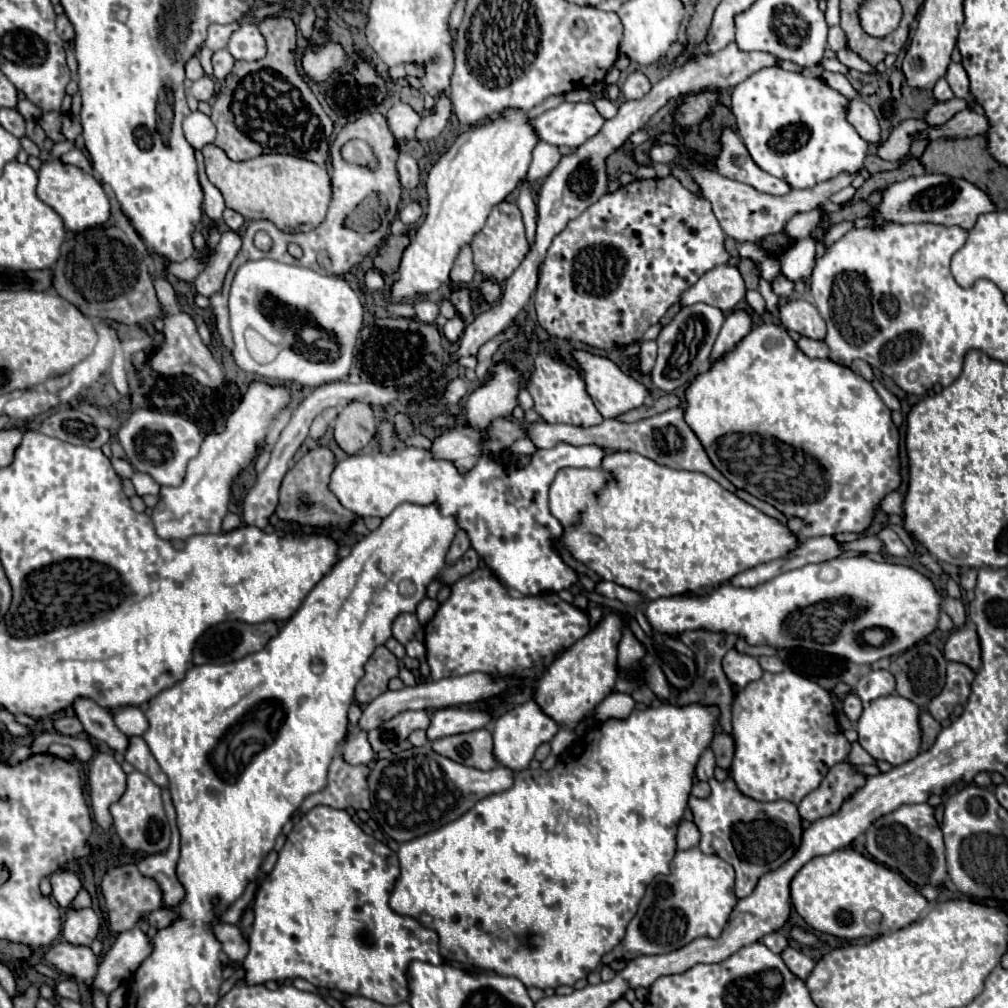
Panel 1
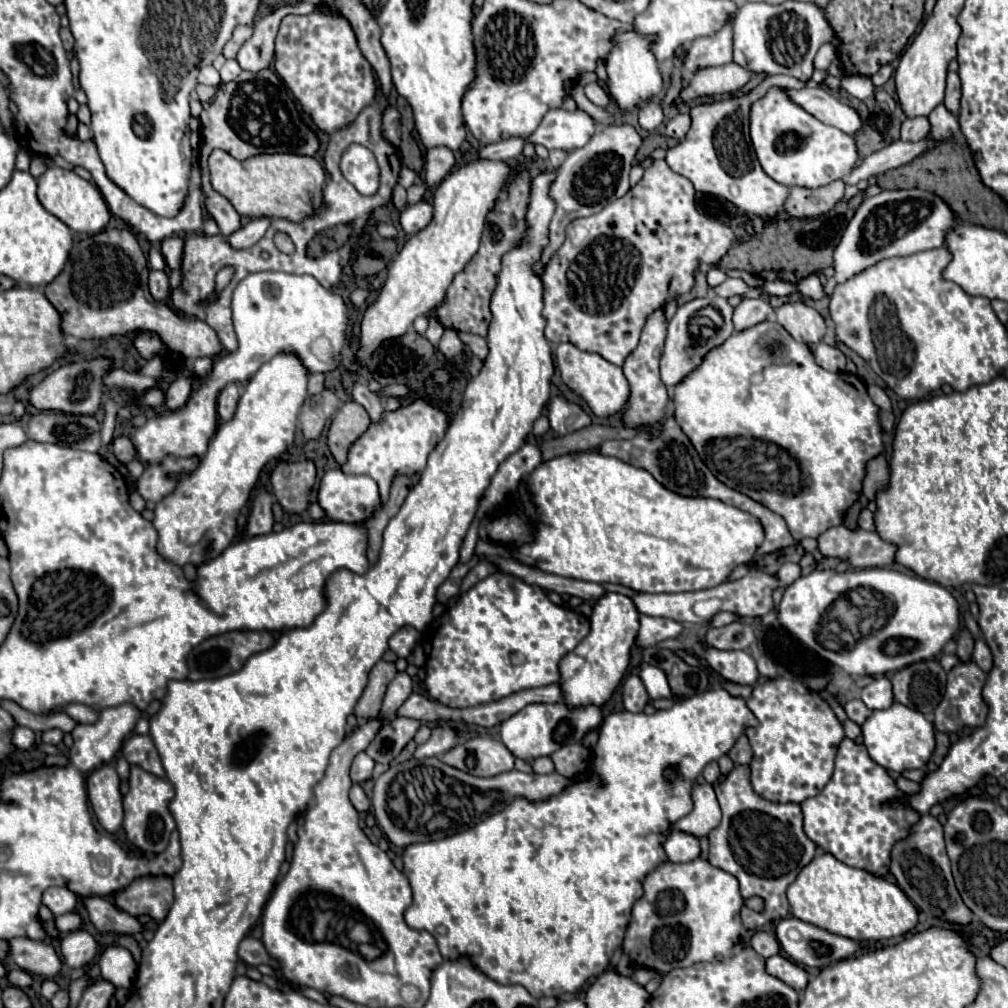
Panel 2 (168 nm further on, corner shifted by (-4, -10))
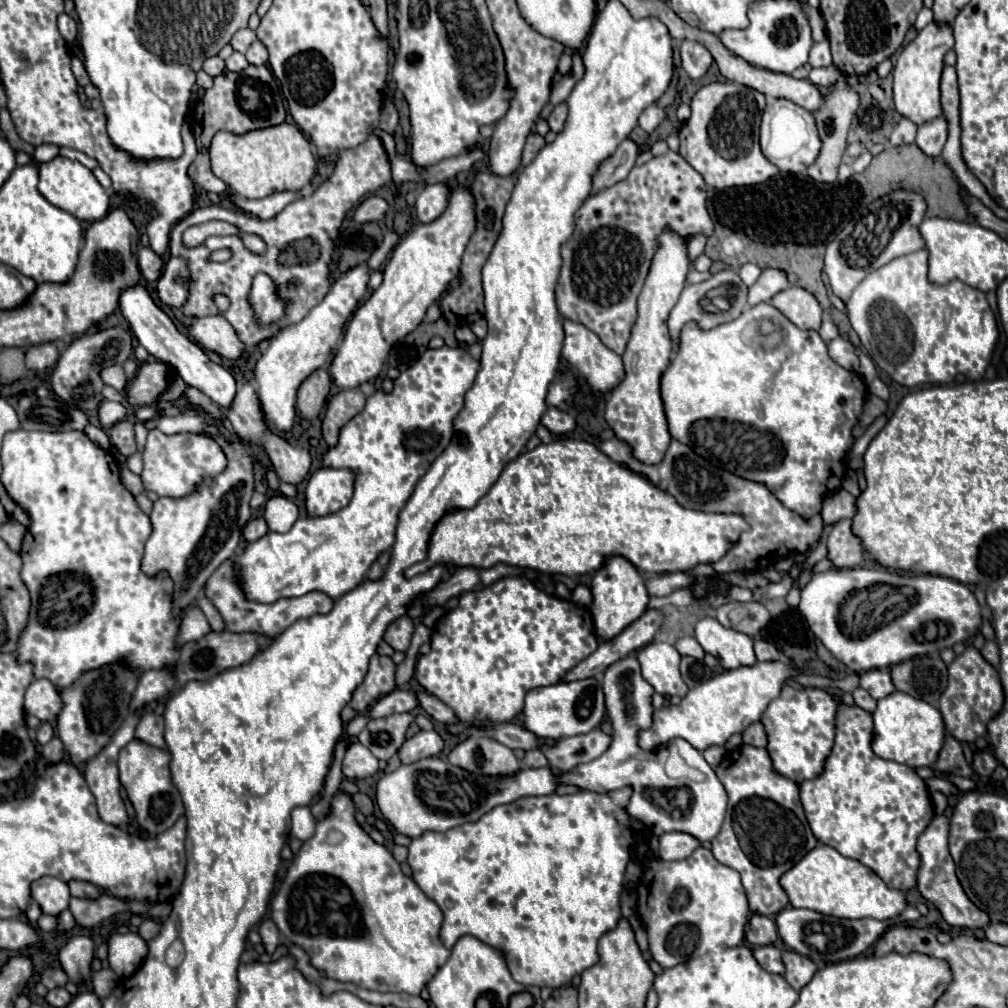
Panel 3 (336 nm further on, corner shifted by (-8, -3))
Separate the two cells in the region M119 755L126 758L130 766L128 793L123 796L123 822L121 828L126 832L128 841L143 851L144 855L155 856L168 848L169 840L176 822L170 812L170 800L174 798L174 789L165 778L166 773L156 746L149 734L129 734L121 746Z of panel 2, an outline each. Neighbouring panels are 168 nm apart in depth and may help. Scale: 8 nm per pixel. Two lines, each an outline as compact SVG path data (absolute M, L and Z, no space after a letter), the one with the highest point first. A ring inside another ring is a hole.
M129 734L121 746L119 755L125 757L129 765L136 765L147 773L165 779L164 767L149 734Z
M136 765L130 766L130 789L123 796L123 822L121 828L126 832L128 841L143 851L144 855L155 856L168 848L169 840L176 822L170 812L170 800L174 798L174 789L167 778L162 779L143 771Z

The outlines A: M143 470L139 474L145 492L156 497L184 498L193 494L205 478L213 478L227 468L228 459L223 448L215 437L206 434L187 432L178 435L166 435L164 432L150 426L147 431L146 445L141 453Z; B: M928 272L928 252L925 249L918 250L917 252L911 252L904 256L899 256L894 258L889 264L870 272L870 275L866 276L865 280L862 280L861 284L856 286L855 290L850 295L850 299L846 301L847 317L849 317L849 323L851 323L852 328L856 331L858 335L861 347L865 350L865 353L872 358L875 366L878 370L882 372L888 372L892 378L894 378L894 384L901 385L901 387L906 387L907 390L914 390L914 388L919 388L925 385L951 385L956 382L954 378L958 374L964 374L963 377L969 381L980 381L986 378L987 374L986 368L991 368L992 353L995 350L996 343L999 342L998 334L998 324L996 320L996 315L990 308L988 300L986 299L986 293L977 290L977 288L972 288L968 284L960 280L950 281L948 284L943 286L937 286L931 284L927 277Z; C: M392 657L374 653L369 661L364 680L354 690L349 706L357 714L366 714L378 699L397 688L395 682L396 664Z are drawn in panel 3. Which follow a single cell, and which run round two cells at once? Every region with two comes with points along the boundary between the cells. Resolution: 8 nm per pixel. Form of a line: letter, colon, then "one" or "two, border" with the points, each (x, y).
A: one
B: one
C: one

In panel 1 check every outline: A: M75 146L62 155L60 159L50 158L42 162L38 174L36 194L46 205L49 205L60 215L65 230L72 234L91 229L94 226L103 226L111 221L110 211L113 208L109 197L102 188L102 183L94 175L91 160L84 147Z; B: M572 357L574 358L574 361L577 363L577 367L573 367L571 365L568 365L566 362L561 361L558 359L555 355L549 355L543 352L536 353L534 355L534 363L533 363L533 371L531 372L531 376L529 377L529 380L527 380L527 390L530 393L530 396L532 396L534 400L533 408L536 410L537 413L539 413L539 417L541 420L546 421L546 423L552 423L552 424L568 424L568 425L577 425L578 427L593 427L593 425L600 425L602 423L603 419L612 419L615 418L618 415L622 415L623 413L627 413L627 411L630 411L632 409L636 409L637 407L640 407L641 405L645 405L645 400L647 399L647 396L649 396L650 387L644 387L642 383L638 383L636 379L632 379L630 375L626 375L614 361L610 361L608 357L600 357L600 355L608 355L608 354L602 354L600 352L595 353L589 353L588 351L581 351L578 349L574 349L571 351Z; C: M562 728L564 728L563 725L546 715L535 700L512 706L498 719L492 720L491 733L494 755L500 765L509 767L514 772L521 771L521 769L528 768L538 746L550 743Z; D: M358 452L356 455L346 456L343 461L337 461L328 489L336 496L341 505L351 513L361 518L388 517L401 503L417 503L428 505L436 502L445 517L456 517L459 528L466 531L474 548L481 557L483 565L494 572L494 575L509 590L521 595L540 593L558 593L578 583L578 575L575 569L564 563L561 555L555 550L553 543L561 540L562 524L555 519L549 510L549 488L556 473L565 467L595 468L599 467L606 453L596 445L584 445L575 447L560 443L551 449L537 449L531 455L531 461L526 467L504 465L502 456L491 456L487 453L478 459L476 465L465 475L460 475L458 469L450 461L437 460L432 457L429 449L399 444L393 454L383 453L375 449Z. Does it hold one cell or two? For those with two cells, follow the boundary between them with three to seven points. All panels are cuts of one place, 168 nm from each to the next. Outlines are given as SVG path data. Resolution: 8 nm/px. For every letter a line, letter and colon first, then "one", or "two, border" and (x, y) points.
A: two, border (58, 160), (79, 166), (93, 174)
B: two, border (577, 367), (590, 401), (603, 418)
C: one
D: one

